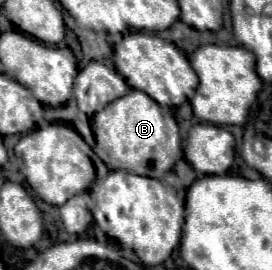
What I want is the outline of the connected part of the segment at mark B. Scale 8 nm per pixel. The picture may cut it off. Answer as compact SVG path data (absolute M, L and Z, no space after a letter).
M130 88L126 96L93 116L92 132L96 141L93 151L110 170L122 169L138 176L162 178L183 156L179 127L169 108L158 106L146 92L133 89L136 88Z

